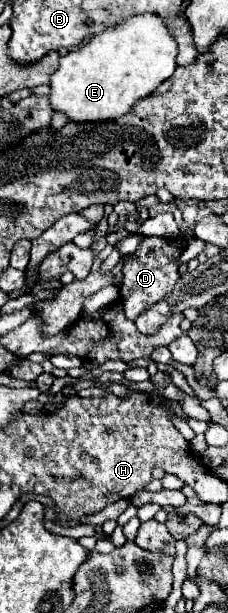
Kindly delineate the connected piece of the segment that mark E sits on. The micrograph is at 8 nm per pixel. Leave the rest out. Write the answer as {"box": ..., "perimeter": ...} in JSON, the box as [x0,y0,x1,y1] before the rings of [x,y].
{"box":[50,16,178,122],"perimeter":[[[128,16],[128,20],[110,24],[80,48],[60,56],[60,66],[50,78],[52,108],[64,112],[74,122],[114,120],[174,74],[176,54],[178,42],[162,16]]]}

